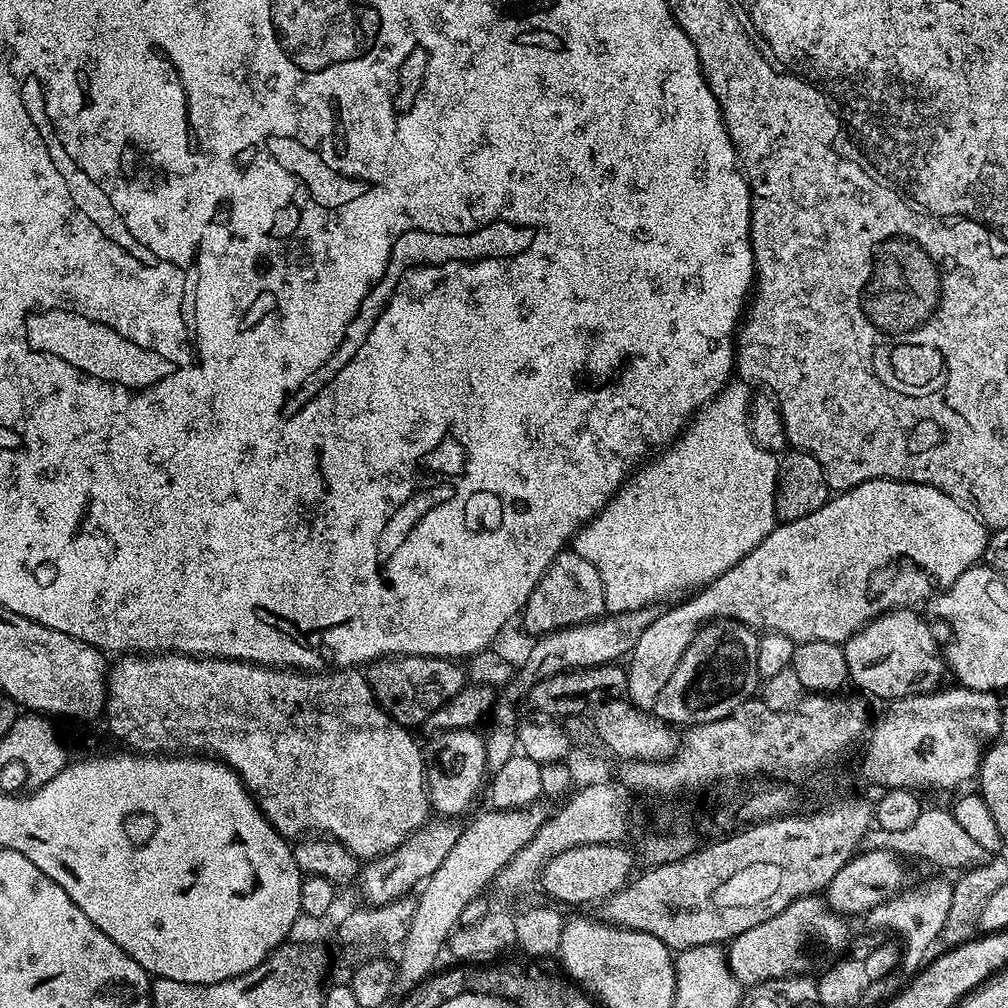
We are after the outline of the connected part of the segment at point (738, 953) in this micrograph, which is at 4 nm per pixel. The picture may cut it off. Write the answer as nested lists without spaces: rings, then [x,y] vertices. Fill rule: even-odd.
[[[816,894],[803,896],[782,914],[733,938],[726,948],[728,968],[744,986],[815,973],[815,968],[823,969],[845,955],[848,924],[844,916],[829,908],[827,899]]]

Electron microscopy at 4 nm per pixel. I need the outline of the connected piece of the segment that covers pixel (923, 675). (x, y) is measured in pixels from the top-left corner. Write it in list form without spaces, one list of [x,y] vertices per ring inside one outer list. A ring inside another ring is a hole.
[[[907,607],[884,612],[844,641],[842,647],[848,675],[851,683],[861,688],[861,693],[869,692],[883,702],[891,702],[923,692],[935,692],[945,683],[944,653],[940,650],[936,633],[927,619],[924,621],[912,611],[911,607]]]

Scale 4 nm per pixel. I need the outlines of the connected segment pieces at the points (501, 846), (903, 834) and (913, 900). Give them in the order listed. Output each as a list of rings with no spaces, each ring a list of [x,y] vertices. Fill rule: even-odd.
[[[537,802],[526,808],[515,810],[487,810],[481,816],[473,818],[460,829],[458,842],[446,854],[442,866],[434,870],[434,874],[423,885],[419,893],[420,900],[414,910],[414,918],[410,922],[410,930],[403,944],[399,945],[400,960],[396,969],[396,979],[399,987],[411,990],[417,984],[433,974],[437,967],[436,955],[445,951],[453,932],[461,923],[466,904],[477,899],[480,892],[491,880],[495,881],[499,874],[522,846],[526,846],[538,834],[538,830],[548,819],[549,809],[543,808],[543,803]]]
[[[925,807],[920,814],[920,817],[907,830],[882,830],[878,827],[873,827],[861,840],[861,849],[869,852],[872,849],[888,850],[902,858],[922,858],[934,864],[938,864],[942,868],[952,868],[954,872],[968,871],[977,869],[978,866],[984,866],[991,860],[992,852],[982,845],[977,843],[965,829],[958,823],[954,815],[949,809],[928,808]]]
[[[932,880],[929,884],[924,884],[921,888],[905,890],[899,896],[890,896],[878,906],[872,908],[866,914],[866,920],[872,928],[877,928],[880,932],[888,932],[893,937],[899,938],[902,941],[903,947],[903,971],[908,971],[908,974],[915,973],[917,969],[925,963],[928,951],[932,948],[932,943],[937,943],[940,940],[940,931],[946,922],[946,914],[950,914],[950,900],[952,898],[952,884],[944,880]]]

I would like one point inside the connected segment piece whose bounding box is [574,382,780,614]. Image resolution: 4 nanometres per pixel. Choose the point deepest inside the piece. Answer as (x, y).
(678, 522)

